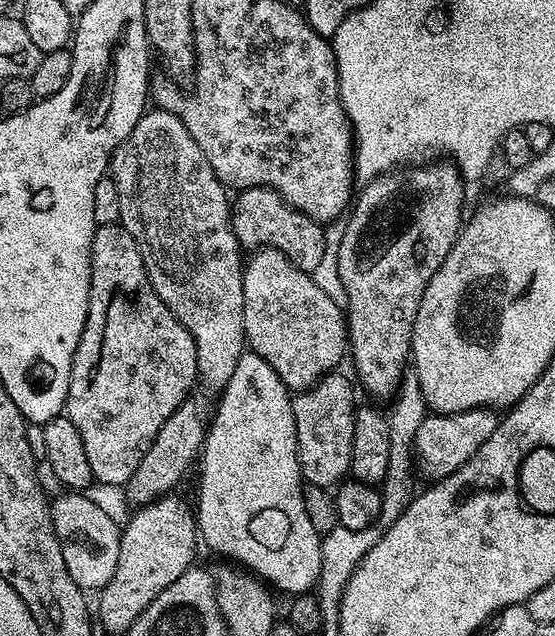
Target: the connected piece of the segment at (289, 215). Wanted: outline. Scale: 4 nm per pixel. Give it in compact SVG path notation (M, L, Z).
M265 185L239 190L231 202L232 230L245 250L255 251L271 247L282 251L286 259L298 266L303 273L311 273L322 260L325 226L302 211L290 207L274 190Z

